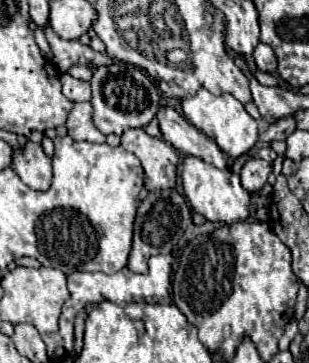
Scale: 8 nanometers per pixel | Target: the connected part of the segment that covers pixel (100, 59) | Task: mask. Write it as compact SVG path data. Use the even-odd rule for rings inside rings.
M46 27L46 39L50 43L52 49L52 61L58 67L60 73L68 71L74 65L88 65L92 63L96 69L102 65L110 65L112 59L108 55L102 55L98 51L94 51L88 45L82 45L80 41L64 41L60 39L50 27Z

